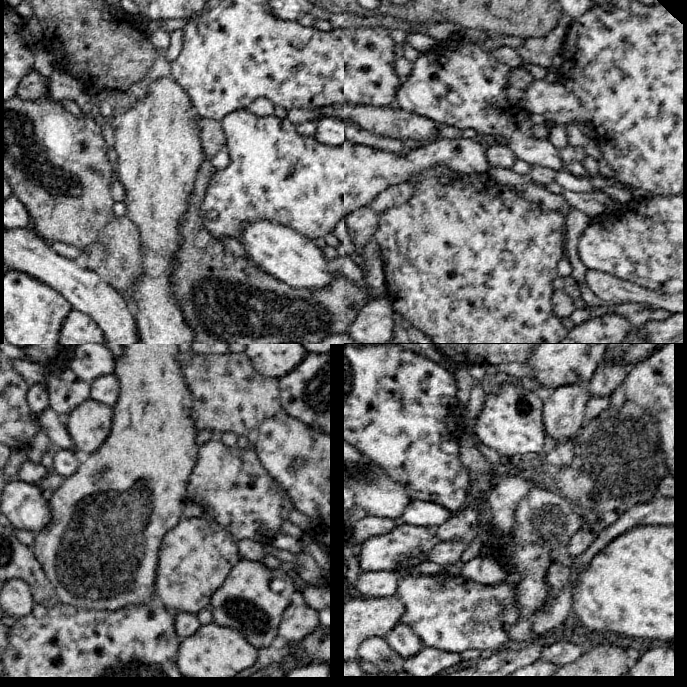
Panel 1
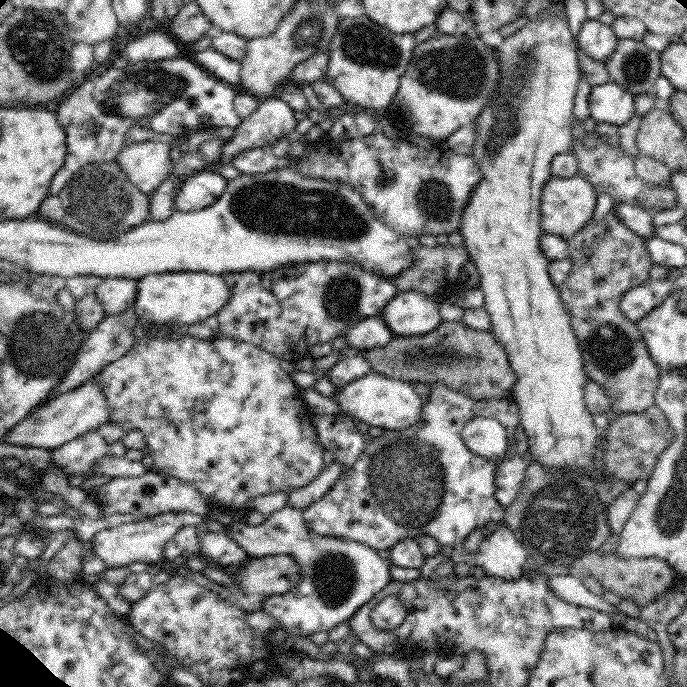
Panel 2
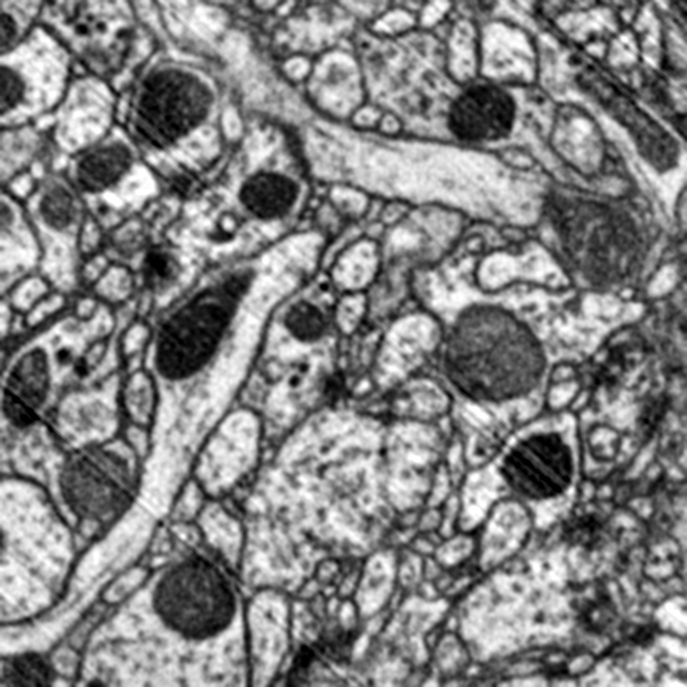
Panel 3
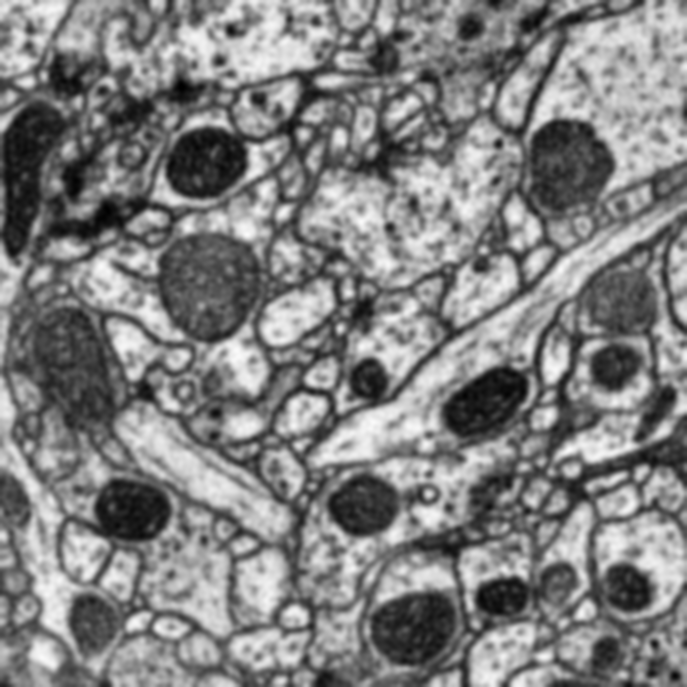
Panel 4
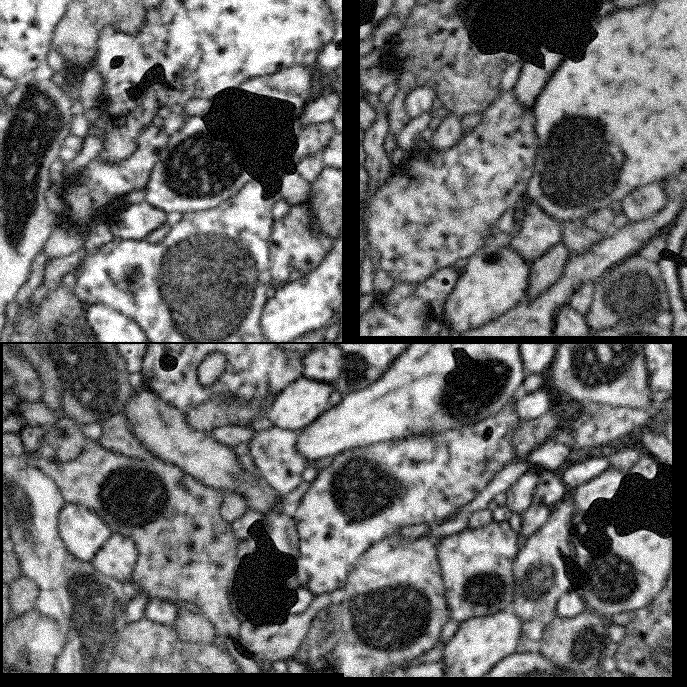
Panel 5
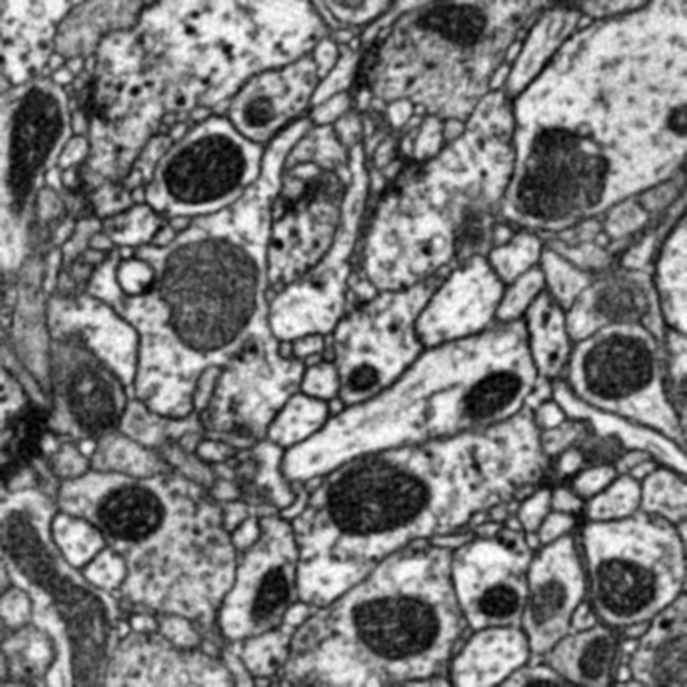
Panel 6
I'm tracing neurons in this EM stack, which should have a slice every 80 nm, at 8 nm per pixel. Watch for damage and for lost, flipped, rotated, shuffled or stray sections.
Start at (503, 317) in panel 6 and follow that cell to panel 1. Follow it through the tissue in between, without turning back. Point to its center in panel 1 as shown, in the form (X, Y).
(563, 410)

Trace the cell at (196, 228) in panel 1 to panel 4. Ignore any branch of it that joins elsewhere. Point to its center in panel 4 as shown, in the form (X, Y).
(224, 422)

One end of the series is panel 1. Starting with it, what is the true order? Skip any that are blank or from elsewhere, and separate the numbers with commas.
1, 2, 3, 4, 5, 6

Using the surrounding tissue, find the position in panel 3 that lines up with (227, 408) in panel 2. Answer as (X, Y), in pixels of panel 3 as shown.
(341, 476)

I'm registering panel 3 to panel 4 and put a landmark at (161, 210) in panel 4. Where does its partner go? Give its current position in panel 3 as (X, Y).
(562, 403)

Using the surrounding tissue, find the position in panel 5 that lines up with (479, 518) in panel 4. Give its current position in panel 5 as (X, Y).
(464, 508)

